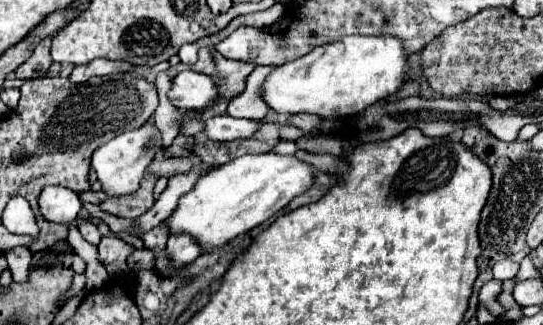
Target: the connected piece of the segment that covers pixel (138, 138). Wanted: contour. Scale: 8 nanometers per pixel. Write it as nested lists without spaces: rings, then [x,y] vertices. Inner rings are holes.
[[[145,123],[139,129],[127,131],[105,143],[101,149],[93,153],[93,163],[91,167],[97,173],[97,179],[101,183],[101,191],[109,197],[121,197],[121,195],[131,195],[139,189],[141,179],[149,167],[149,163],[155,159],[157,151],[161,145],[161,133],[153,123]]]

